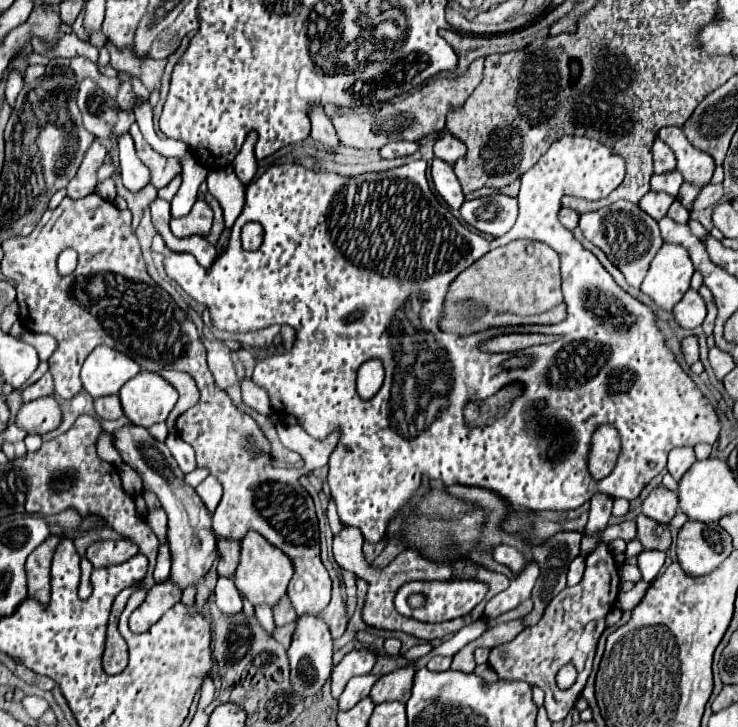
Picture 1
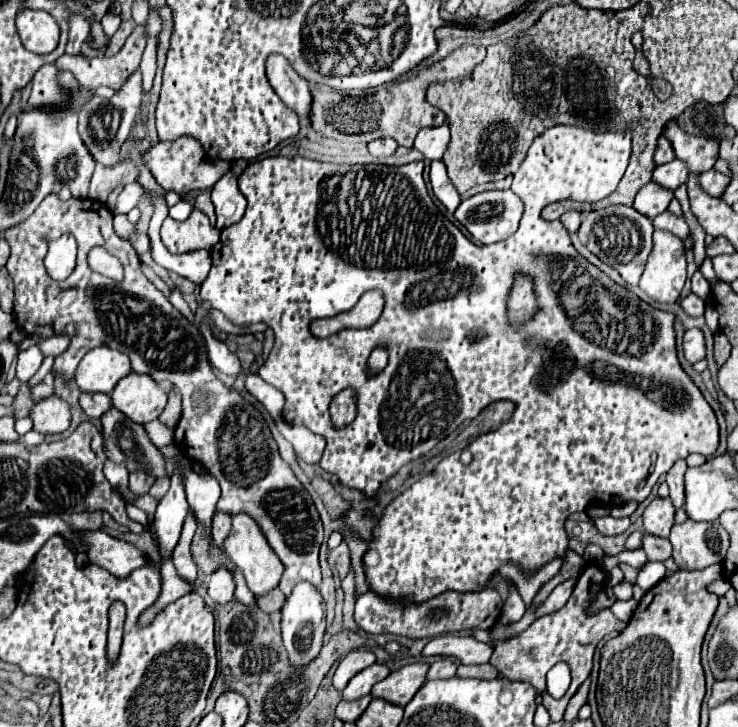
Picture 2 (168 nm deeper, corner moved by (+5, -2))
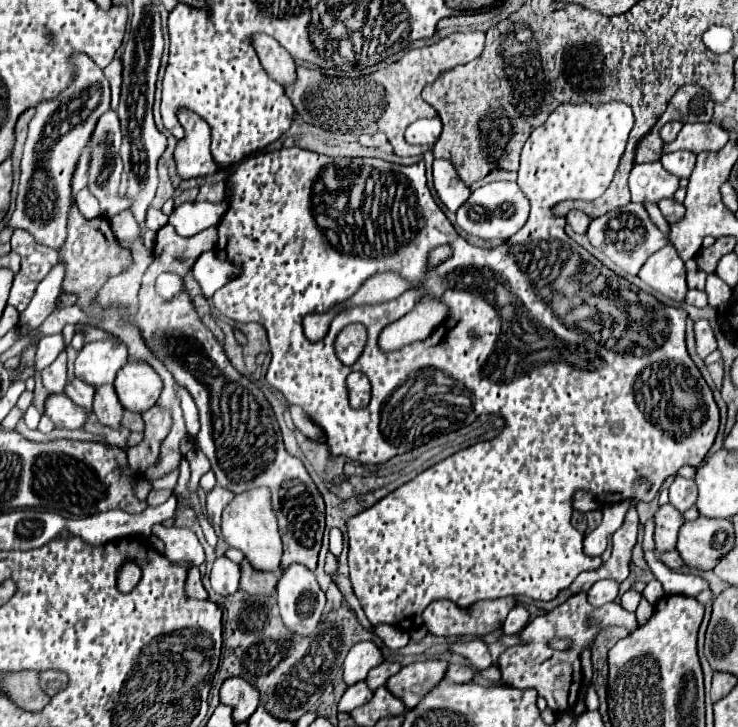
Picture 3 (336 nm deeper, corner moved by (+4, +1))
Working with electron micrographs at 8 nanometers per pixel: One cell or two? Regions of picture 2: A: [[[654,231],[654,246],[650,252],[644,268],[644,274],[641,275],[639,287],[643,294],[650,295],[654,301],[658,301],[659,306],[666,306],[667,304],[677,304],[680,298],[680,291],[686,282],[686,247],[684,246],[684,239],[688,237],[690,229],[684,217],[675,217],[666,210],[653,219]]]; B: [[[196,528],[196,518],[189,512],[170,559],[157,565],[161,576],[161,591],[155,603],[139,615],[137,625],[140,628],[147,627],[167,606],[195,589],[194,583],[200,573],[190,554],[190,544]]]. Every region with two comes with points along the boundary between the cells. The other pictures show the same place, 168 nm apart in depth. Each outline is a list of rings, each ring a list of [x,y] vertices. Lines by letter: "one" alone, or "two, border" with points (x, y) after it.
A: two, border (655, 229), (667, 230), (682, 241)
B: two, border (170, 559), (175, 571), (193, 586)

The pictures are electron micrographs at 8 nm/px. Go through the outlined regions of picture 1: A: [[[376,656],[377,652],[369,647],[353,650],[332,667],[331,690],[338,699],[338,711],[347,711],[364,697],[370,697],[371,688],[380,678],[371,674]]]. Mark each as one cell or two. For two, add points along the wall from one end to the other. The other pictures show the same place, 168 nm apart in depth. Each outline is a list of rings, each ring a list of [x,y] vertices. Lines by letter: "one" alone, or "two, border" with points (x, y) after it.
A: two, border (370, 673), (353, 676), (346, 683), (338, 698)

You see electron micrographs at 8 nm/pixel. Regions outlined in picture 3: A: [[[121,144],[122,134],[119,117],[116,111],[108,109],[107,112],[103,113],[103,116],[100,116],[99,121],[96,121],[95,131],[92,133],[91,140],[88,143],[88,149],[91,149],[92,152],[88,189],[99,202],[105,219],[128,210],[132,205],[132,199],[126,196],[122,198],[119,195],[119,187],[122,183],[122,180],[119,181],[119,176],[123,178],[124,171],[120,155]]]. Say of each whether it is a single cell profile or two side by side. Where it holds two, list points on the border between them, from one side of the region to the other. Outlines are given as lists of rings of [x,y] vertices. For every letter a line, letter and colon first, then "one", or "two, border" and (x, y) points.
A: one

